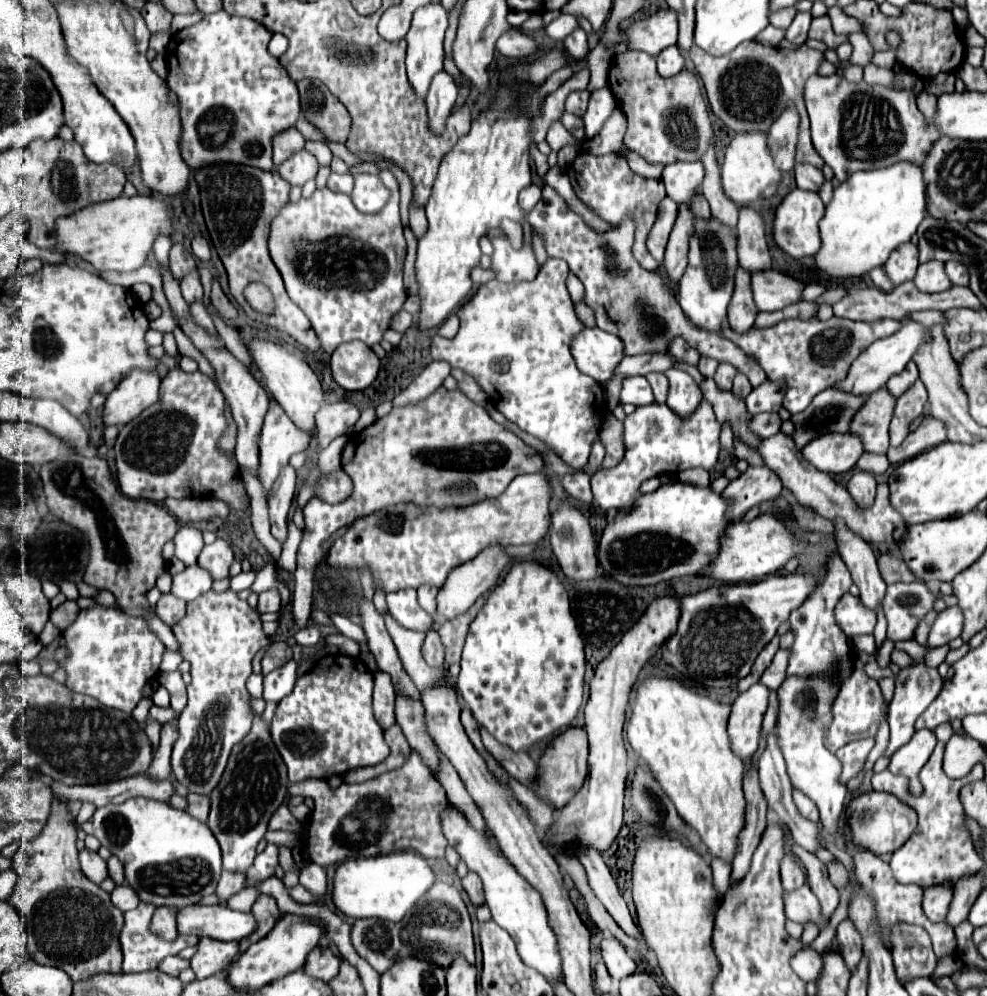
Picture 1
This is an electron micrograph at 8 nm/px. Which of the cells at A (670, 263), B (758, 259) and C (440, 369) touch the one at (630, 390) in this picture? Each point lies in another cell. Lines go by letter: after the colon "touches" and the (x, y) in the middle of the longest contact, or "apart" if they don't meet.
A: apart
B: apart
C: apart

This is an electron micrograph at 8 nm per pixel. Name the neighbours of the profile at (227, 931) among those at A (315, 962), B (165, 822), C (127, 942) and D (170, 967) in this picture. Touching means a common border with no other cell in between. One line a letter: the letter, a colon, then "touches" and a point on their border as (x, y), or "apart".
A: apart
B: touches (188, 905)
C: touches (185, 934)
D: apart

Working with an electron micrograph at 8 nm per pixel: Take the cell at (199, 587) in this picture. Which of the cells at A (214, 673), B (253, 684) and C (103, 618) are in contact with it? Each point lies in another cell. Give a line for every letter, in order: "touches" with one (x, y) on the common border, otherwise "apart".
A: touches (199, 596)
B: apart
C: apart

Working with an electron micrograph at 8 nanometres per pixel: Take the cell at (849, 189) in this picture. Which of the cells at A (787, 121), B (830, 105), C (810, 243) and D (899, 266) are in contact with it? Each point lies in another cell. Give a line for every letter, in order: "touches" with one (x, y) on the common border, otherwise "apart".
A: apart
B: touches (882, 167)
C: touches (819, 231)
D: touches (893, 250)

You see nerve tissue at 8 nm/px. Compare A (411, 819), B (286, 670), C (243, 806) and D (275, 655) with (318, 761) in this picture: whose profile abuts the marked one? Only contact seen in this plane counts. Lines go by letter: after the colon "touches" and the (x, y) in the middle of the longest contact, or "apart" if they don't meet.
A: touches (311, 777)
B: touches (290, 693)
C: touches (279, 752)
D: apart

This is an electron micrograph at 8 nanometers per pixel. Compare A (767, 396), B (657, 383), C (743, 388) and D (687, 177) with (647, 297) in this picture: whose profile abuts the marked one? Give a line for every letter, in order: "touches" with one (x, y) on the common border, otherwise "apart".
A: touches (761, 382)
B: apart
C: touches (746, 378)
D: apart

